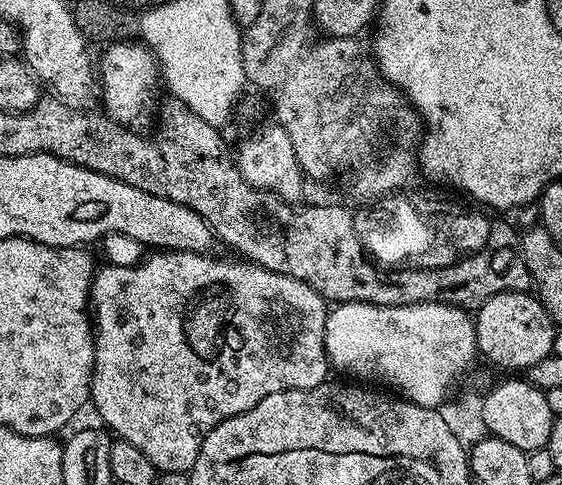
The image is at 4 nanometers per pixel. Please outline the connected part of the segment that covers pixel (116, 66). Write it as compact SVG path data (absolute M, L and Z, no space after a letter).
M117 41L102 53L105 54L101 57L101 65L99 61L99 97L101 93L104 112L120 125L134 131L144 130L144 125L155 117L153 96L157 93L157 81L159 85L157 58L148 45L137 41Z

